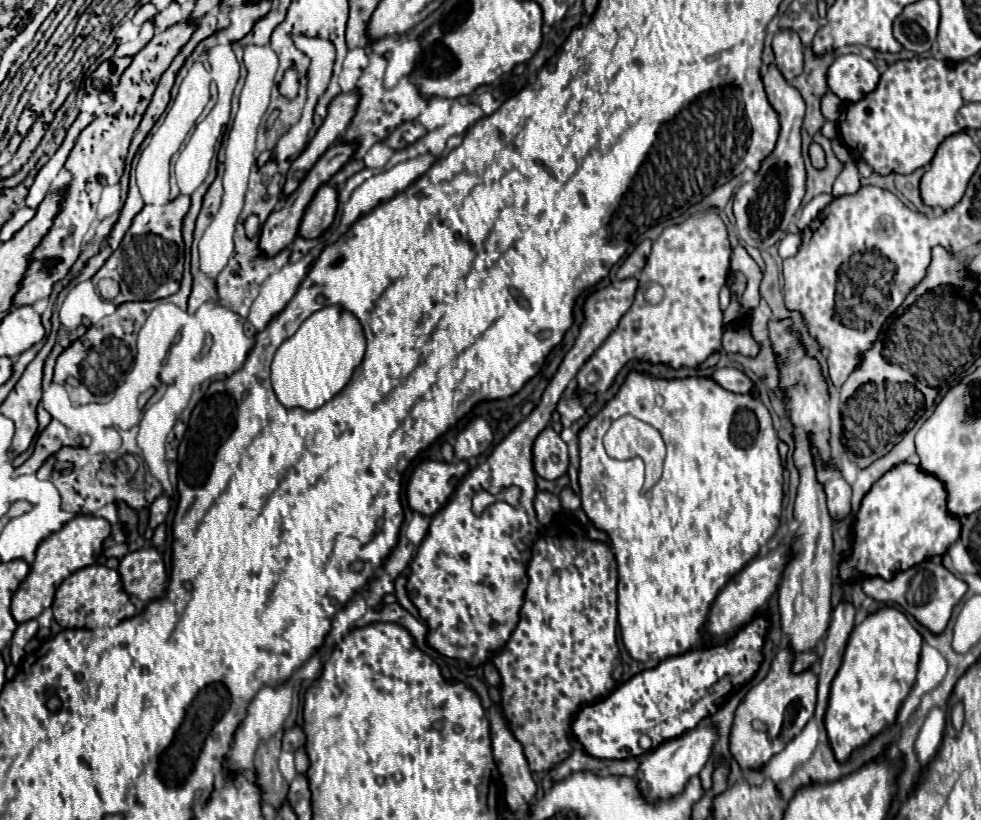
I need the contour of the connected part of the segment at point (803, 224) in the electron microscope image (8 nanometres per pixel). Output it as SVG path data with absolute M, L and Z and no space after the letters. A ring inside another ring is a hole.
M817 195L817 197L813 197L813 199L803 207L803 211L801 211L799 219L797 219L797 227L799 227L799 231L807 229L809 223L815 219L815 215L817 215L827 203L831 203L831 201L833 201L831 195Z

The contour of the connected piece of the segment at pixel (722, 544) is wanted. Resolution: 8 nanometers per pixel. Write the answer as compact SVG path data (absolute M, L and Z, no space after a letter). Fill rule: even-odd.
M629 373L625 383L621 385L619 393L599 411L599 415L595 415L579 431L579 455L581 455L581 467L579 467L581 507L583 507L585 515L591 519L591 523L597 529L601 529L609 535L611 551L615 555L617 569L619 569L619 585L617 585L617 593L619 593L619 627L621 627L621 639L623 639L625 649L629 651L629 655L635 661L641 661L641 663L663 661L671 655L687 653L689 649L693 649L701 643L701 637L705 633L705 625L707 625L707 617L709 617L709 609L711 609L717 593L725 587L725 583L735 573L739 573L753 557L757 557L759 549L763 545L767 545L767 541L775 535L775 531L779 527L781 503L783 503L783 467L781 467L781 459L779 459L779 451L777 451L777 433L773 429L771 415L769 415L767 407L759 399L755 399L751 393L737 395L737 393L731 393L731 391L723 391L721 387L715 387L715 383L711 383L711 379L687 377L687 379L665 381L665 379L651 379L651 377L641 375L641 373ZM623 415L633 415L633 417L653 425L661 433L661 437L667 445L663 477L645 495L641 495L643 479L641 477L623 477L623 467L613 467L613 461L607 457L607 453L603 449L603 435L607 433L611 423L615 419L623 417Z

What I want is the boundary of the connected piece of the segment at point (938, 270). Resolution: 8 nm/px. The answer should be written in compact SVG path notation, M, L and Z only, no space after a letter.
M937 245L932 249L932 260L927 269L926 276L919 285L907 295L901 305L905 311L917 299L938 288L949 285L957 277L957 261L944 247Z

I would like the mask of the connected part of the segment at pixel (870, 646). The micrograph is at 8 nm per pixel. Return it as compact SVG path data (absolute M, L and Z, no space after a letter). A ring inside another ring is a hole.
M885 607L857 625L849 637L843 663L831 683L825 731L837 761L847 761L851 751L863 747L879 731L895 723L901 703L917 679L923 637L895 607Z

